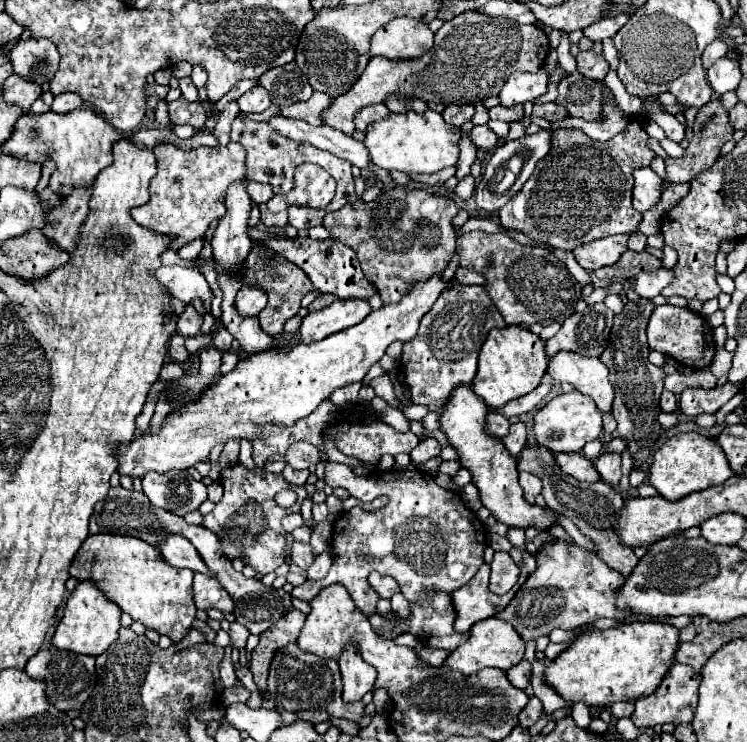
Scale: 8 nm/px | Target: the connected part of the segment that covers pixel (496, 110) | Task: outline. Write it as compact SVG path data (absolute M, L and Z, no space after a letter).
M516 104L512 108L506 108L506 106L494 106L488 110L490 114L490 120L502 120L502 122L514 122L514 120L522 120L524 118L524 108L522 104Z

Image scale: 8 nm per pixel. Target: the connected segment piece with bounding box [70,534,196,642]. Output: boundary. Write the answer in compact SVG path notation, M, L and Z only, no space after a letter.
M122 534L88 536L70 566L70 576L80 582L96 582L98 588L122 608L122 612L132 616L132 620L140 620L146 628L154 628L158 634L168 634L174 642L186 636L196 618L192 600L194 572L172 568L154 546L140 538Z

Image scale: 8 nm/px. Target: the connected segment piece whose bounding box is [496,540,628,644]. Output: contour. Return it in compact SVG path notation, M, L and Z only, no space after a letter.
M556 540L556 542L544 544L534 556L536 556L536 570L526 578L526 582L520 586L520 590L516 592L512 602L502 612L496 614L496 618L510 622L526 644L540 636L548 636L554 628L574 630L578 626L592 624L600 618L622 620L628 616L628 612L620 612L614 606L614 592L624 584L624 576L620 576L620 572L612 572L612 568L608 568L602 560L598 560L596 552L590 552L582 546L578 546L576 542Z

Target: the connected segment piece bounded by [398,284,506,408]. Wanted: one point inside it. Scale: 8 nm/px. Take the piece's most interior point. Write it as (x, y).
(443, 356)

